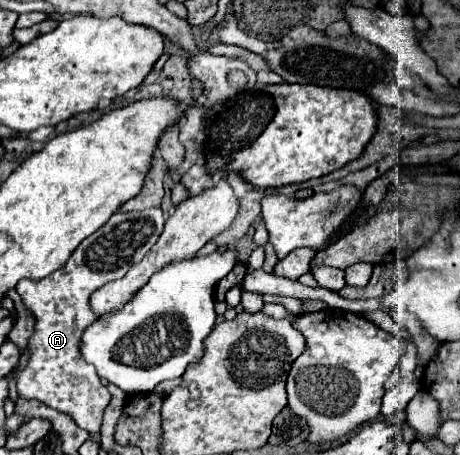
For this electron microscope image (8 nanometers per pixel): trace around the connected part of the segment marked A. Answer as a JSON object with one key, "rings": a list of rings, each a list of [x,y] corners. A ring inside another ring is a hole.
{"rings":[[[146,208],[140,212],[116,212],[108,222],[88,236],[68,258],[62,270],[44,276],[42,280],[28,280],[18,286],[24,306],[34,314],[36,326],[28,340],[30,358],[26,368],[18,374],[18,394],[36,398],[46,406],[68,414],[80,428],[90,434],[100,432],[102,412],[110,402],[110,392],[102,386],[94,366],[82,360],[80,338],[84,330],[96,320],[90,310],[90,294],[100,286],[122,278],[132,264],[138,264],[156,244],[164,230],[160,208]]]}

